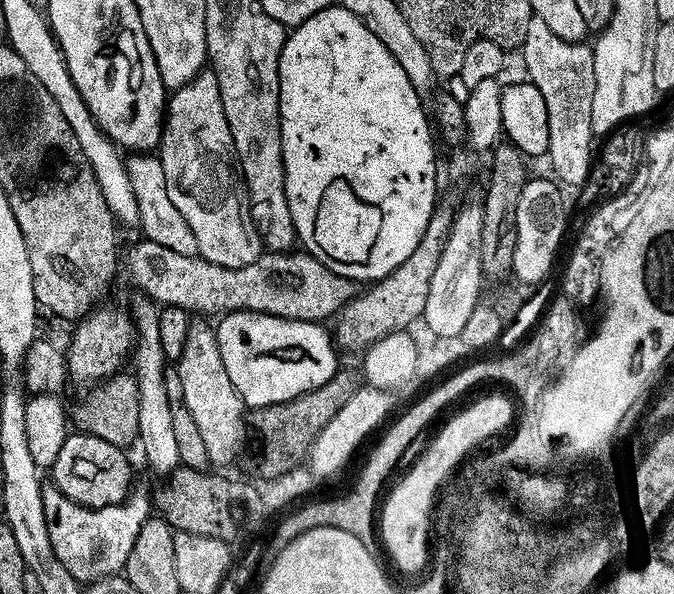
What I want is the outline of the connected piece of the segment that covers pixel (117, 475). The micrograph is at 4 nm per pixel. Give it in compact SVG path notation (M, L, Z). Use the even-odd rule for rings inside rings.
M81 431L69 433L50 467L51 483L64 497L84 508L102 509L121 504L133 487L132 468L126 455L123 449L102 438Z

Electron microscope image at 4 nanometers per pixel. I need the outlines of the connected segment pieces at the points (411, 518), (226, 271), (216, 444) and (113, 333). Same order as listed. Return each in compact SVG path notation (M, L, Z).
M490 394L474 401L454 415L429 442L424 452L408 472L393 483L383 499L378 514L378 536L381 545L391 556L395 566L406 574L421 573L424 561L424 520L428 517L428 500L433 499L432 488L440 483L440 476L470 447L481 447L482 442L509 428L515 421L511 400L500 394Z
M141 239L139 243L128 252L128 272L132 275L133 282L141 288L139 291L157 305L182 307L189 314L203 314L208 318L216 318L230 312L261 312L287 320L328 322L356 295L355 281L334 274L334 270L330 270L325 264L318 262L318 258L309 256L303 250L282 252L264 250L258 258L254 258L254 262L246 266L227 268L203 260L198 254L195 256L177 254L166 246L158 246L158 242Z
M196 318L191 321L182 354L175 361L174 370L182 382L182 398L186 402L186 410L190 410L190 418L194 418L202 434L209 465L234 463L244 448L246 405L238 390L234 390L230 374L226 374L222 350L218 350L215 327L207 319Z
M99 307L83 317L76 325L75 332L65 351L69 377L75 381L92 384L114 376L124 356L133 349L136 335L132 317L127 309Z

